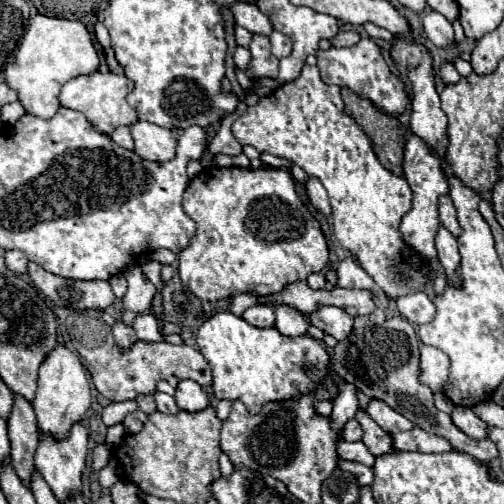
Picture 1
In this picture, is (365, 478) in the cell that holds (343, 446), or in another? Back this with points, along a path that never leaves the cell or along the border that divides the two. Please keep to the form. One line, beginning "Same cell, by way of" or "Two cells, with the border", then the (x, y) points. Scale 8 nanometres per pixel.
Two cells, with the border (339, 457), (344, 460), (353, 460), (354, 462), (361, 462), (362, 464), (364, 464), (364, 466), (372, 467)

